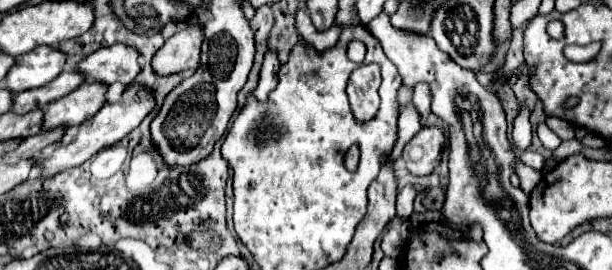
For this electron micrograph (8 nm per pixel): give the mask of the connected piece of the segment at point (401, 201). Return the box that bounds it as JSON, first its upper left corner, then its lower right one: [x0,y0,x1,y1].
[397,185,417,217]

